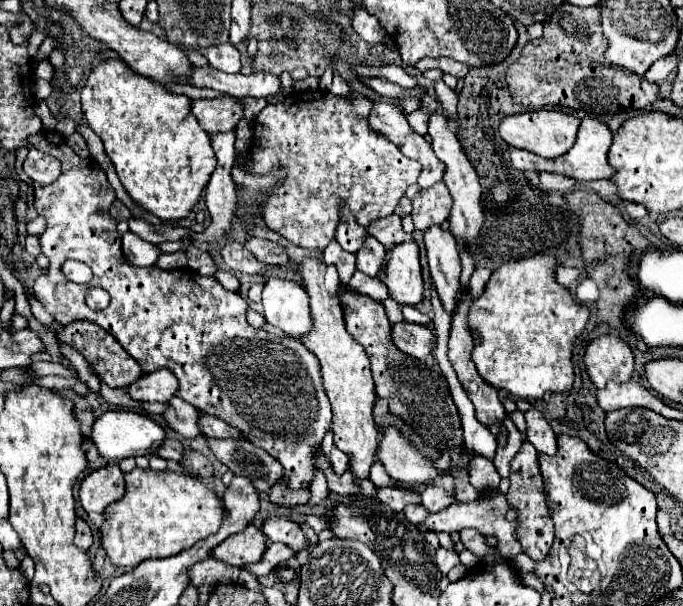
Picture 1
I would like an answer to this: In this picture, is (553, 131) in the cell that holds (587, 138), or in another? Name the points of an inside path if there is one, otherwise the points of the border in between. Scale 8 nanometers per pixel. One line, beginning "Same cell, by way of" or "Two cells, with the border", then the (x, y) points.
Two cells, with the border (511, 149), (524, 149), (542, 156), (542, 158), (555, 160), (557, 157), (563, 156), (568, 152), (576, 143), (581, 119)

